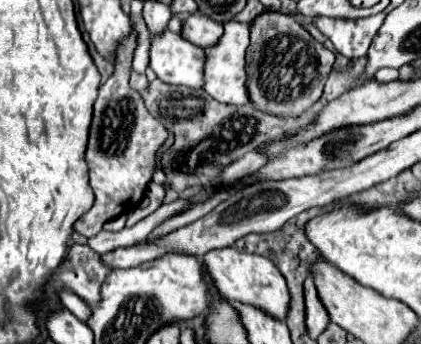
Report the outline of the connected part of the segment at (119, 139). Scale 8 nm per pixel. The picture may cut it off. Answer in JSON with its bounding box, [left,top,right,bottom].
[74,27,166,237]

